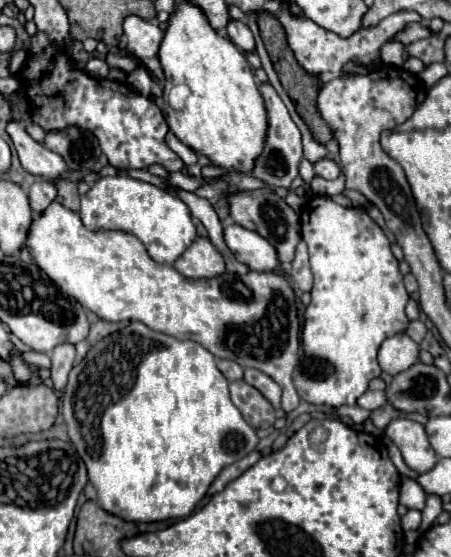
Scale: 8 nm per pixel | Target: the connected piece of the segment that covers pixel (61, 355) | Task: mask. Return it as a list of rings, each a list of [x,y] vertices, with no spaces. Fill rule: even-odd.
[[[58,344],[50,358],[52,358],[52,382],[54,382],[54,390],[56,394],[62,392],[62,388],[66,386],[68,380],[68,372],[72,370],[74,364],[74,356],[76,356],[76,348],[74,344]]]

